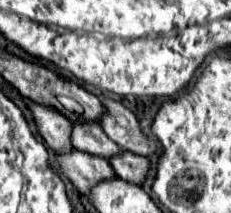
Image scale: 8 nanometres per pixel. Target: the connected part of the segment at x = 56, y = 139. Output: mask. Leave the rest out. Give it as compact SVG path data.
M25 100L25 102L31 108L39 134L49 144L49 148L55 154L71 154L75 150L71 144L71 122L65 116L57 114L55 110L49 110L31 100Z

